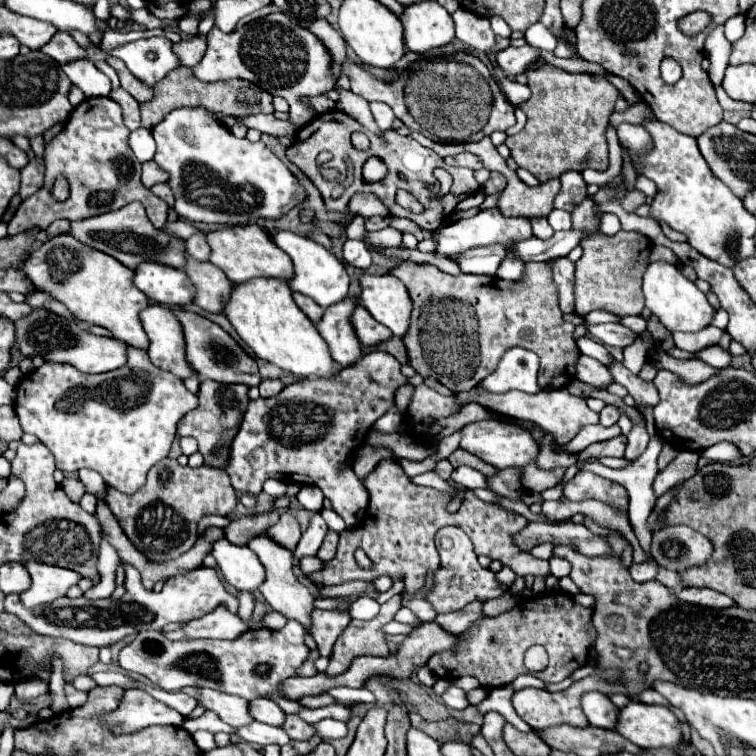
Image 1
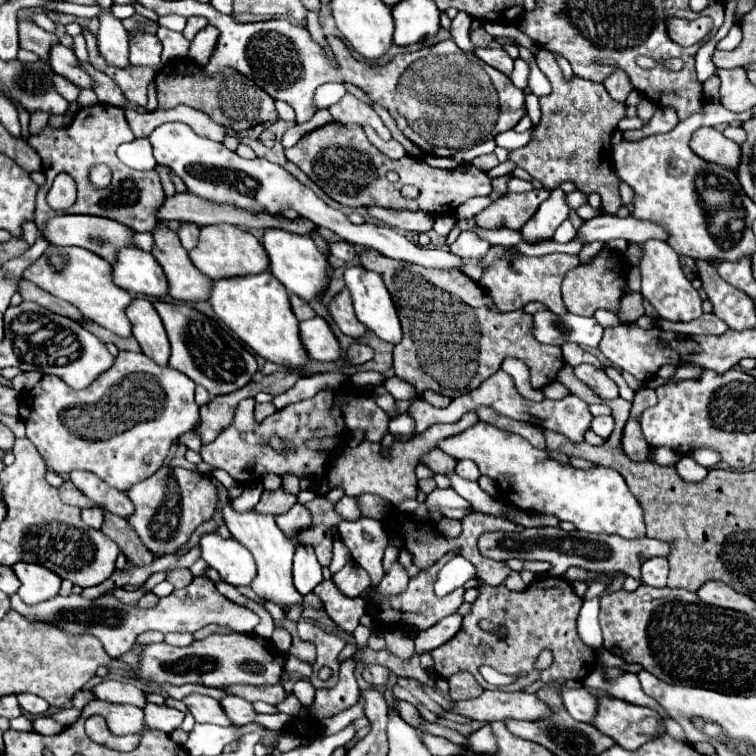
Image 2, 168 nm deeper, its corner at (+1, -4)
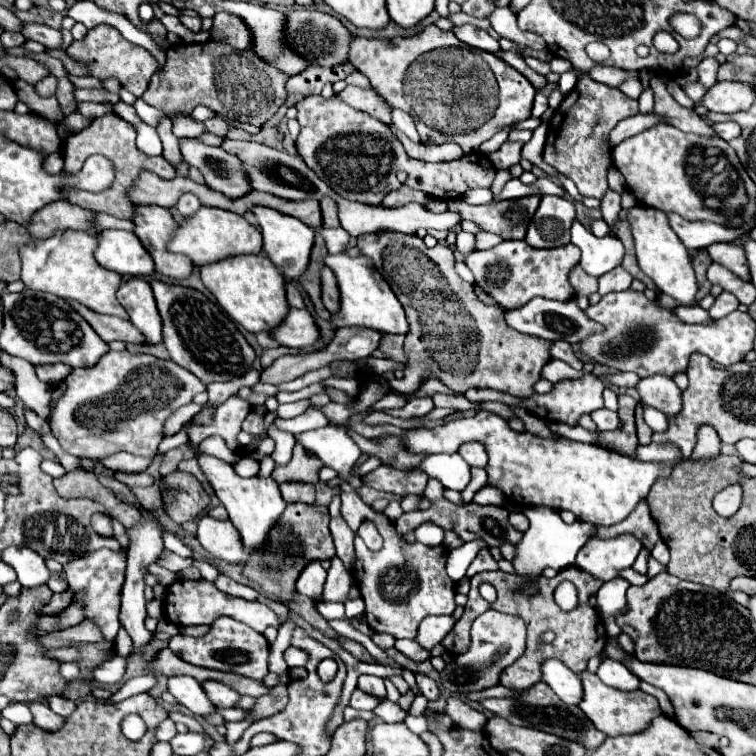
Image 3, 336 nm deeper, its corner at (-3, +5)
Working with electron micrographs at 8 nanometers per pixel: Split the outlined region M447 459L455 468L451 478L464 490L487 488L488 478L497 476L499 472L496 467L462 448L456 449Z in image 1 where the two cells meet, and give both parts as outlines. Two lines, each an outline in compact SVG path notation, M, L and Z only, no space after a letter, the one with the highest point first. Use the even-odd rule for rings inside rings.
M462 448L456 449L447 459L454 468L460 466L472 467L472 469L476 469L480 471L480 473L483 473L483 475L486 475L486 478L497 476L499 472L499 470L496 470L496 467L489 465L486 461L482 461L482 459L479 459L476 455L472 455L472 453Z
M460 466L453 469L451 478L461 489L475 490L487 488L488 478L472 467Z

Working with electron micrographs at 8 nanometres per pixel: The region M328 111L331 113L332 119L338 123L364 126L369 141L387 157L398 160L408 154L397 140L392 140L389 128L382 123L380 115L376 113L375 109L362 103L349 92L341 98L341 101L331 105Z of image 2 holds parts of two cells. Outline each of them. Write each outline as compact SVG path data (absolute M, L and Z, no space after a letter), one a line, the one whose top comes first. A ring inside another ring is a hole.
M347 92L341 101L328 108L332 119L343 124L368 125L373 128L383 140L392 140L389 128L382 123L380 115L372 106L366 105Z
M364 125L364 130L372 145L375 145L375 147L377 147L381 153L387 155L387 157L398 160L408 154L408 152L405 151L405 148L399 144L397 140L383 140L383 138L368 125Z

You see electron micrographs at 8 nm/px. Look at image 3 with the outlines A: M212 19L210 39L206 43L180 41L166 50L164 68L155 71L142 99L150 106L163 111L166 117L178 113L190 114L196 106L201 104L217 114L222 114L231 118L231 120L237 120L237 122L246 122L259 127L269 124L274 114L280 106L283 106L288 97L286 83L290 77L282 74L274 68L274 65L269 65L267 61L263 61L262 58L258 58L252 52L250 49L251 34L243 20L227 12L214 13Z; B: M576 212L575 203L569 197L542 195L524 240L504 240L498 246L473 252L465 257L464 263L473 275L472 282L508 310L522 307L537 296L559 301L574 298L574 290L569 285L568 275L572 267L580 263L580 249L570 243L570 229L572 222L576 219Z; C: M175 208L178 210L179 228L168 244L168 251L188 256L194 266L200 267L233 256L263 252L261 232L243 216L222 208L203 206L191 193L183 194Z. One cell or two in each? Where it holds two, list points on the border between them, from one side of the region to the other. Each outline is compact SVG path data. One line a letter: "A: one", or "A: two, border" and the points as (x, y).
A: two, border (209, 40), (226, 42), (234, 48), (249, 49)
B: two, border (523, 240), (538, 248), (551, 248), (569, 243)
C: two, border (201, 204), (193, 215), (186, 217), (178, 216)

